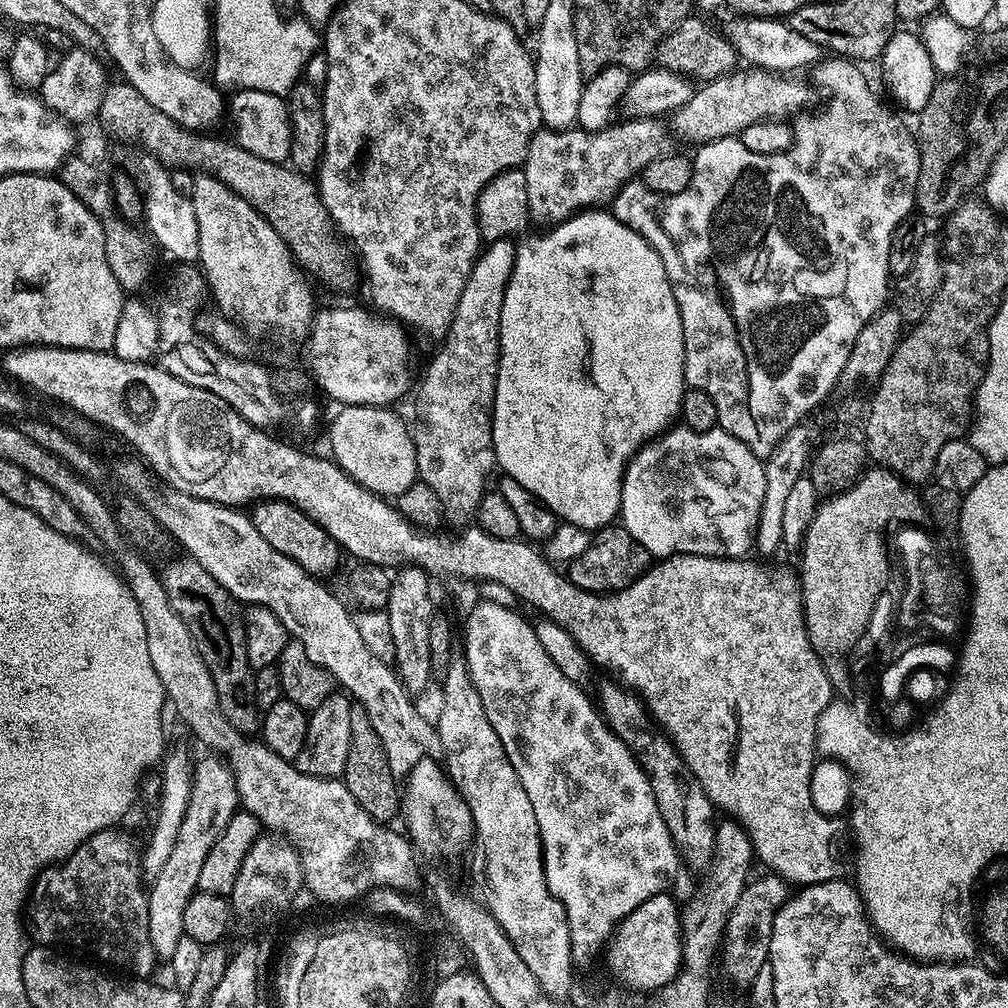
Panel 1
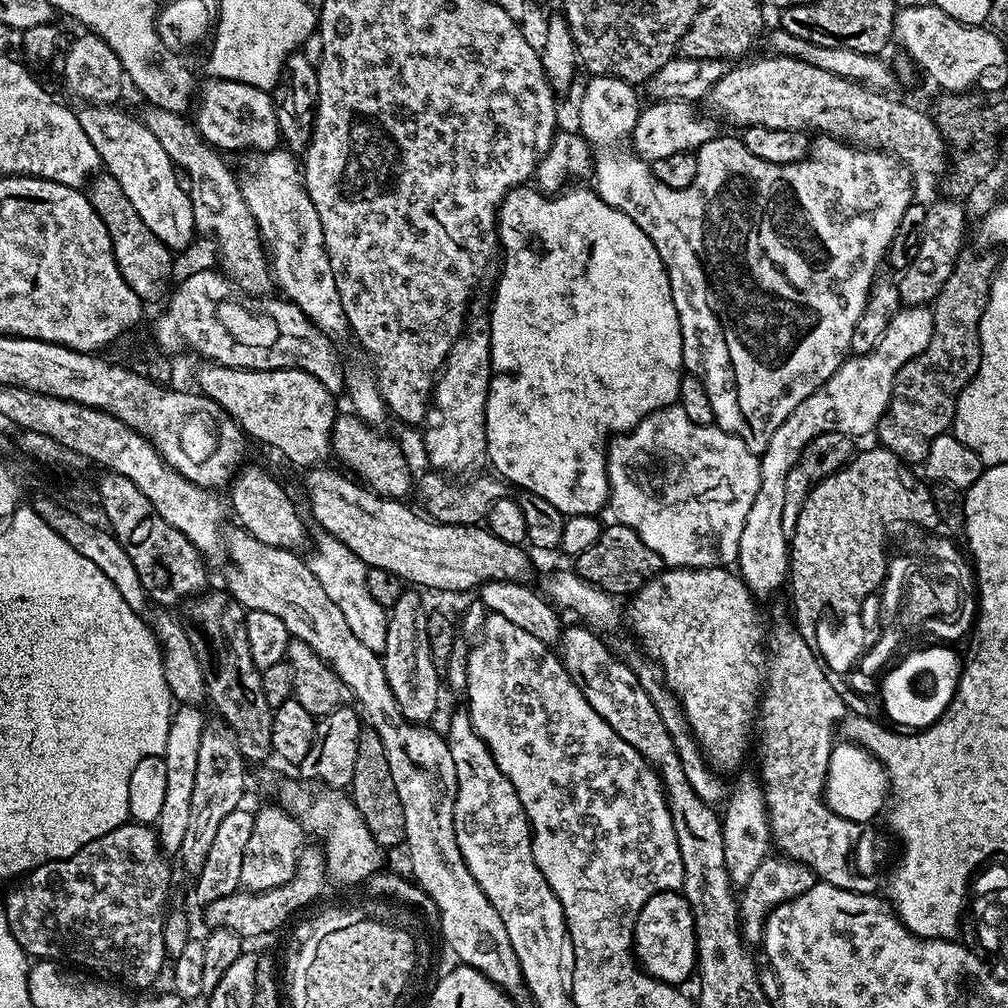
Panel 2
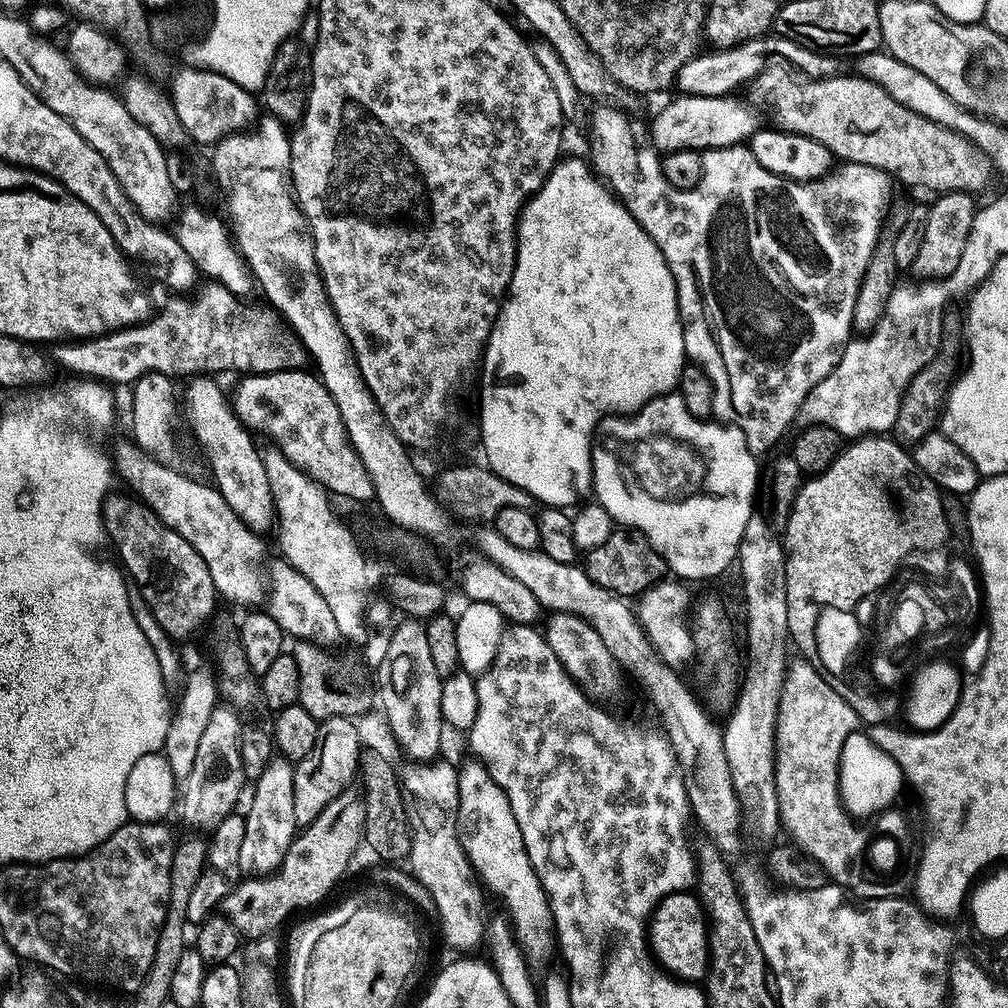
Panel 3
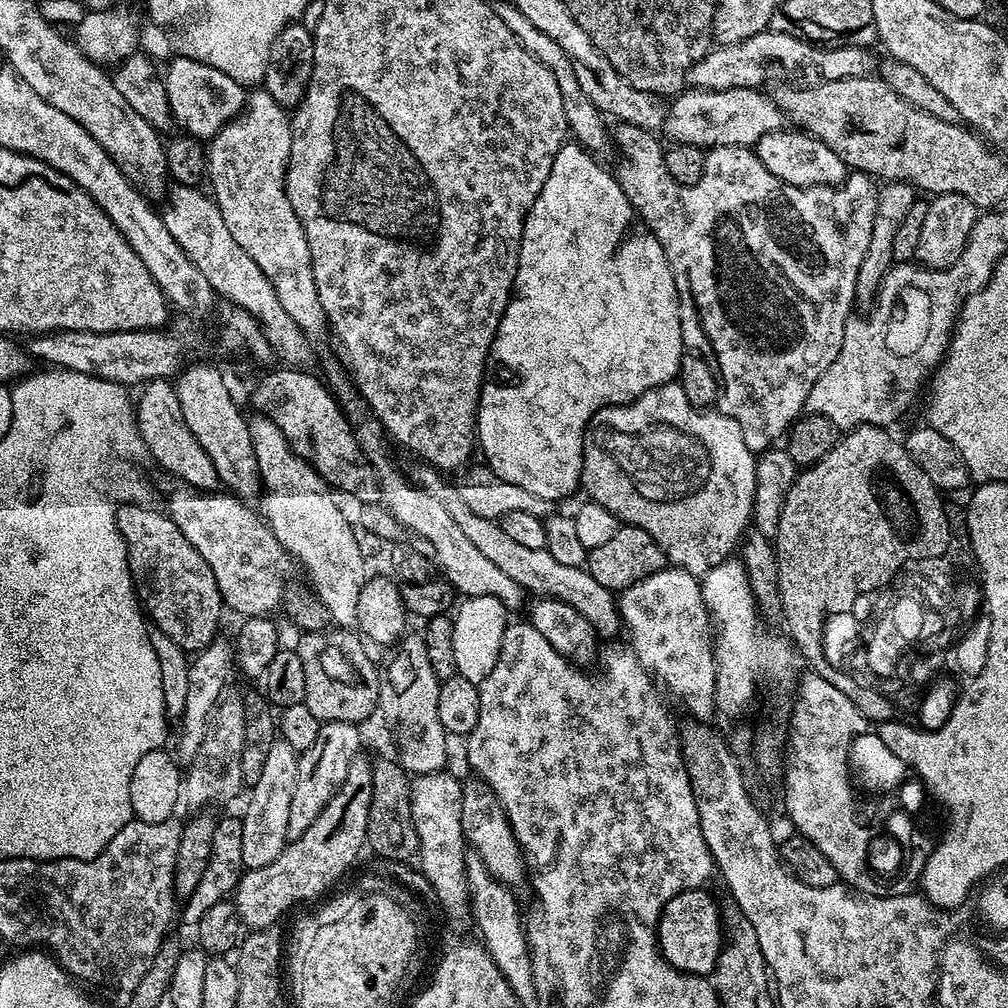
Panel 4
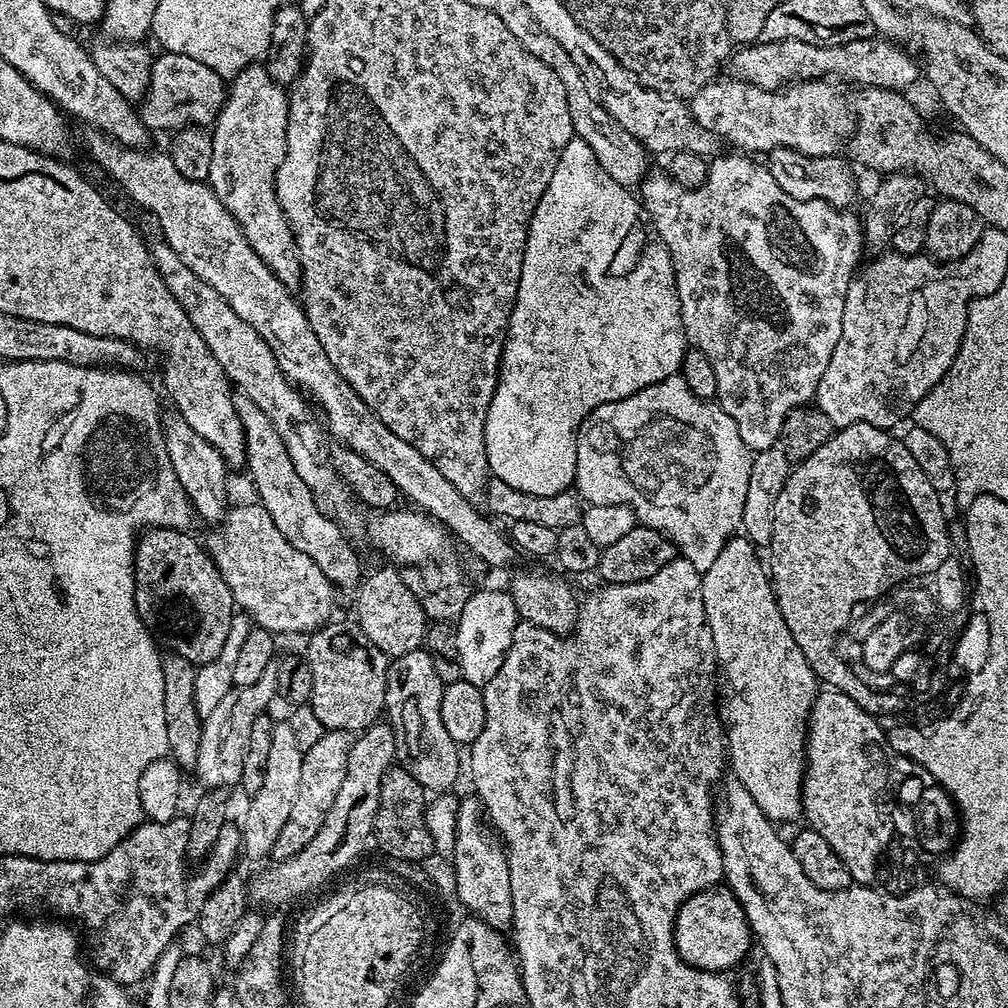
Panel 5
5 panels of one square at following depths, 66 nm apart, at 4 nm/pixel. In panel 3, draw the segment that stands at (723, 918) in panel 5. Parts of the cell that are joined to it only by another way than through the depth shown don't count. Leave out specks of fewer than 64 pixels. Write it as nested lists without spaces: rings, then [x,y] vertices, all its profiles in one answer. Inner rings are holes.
[[[691,891],[671,892],[661,898],[646,925],[648,947],[665,972],[681,982],[700,982],[708,974],[708,925],[704,907]]]

